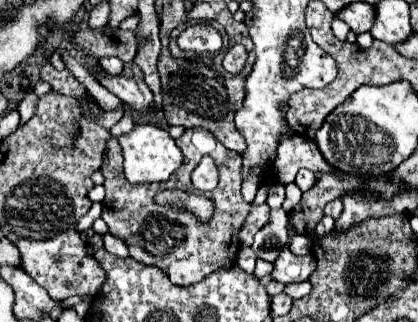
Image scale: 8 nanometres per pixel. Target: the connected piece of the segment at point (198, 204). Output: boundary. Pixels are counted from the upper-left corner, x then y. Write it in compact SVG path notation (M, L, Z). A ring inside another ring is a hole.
M161 192L155 200L157 200L159 204L187 208L187 210L195 212L201 220L209 220L211 214L213 214L213 204L211 204L211 200L207 200L207 198L203 198L203 196L187 194L187 192Z

